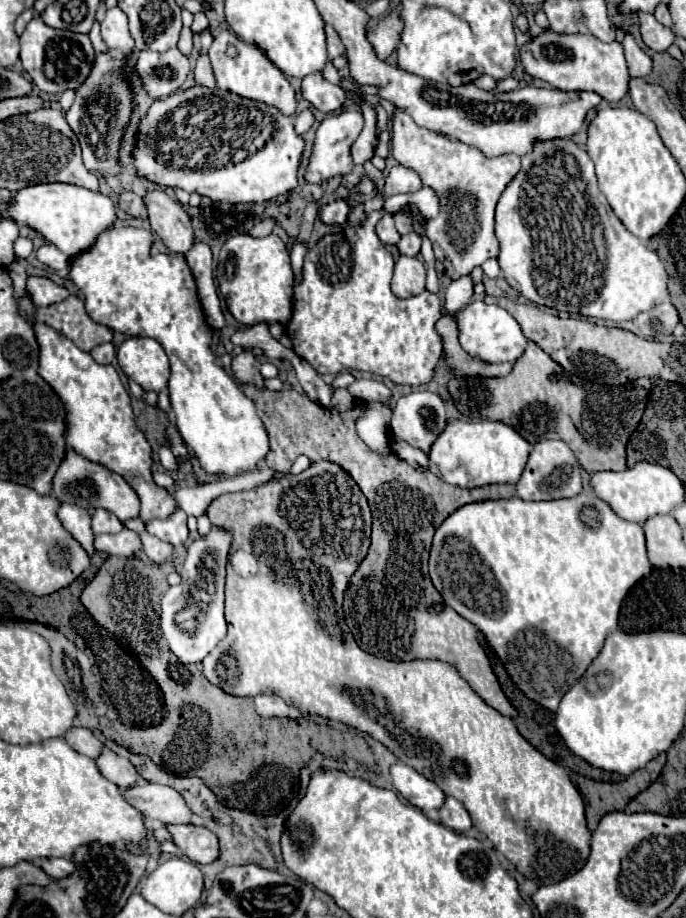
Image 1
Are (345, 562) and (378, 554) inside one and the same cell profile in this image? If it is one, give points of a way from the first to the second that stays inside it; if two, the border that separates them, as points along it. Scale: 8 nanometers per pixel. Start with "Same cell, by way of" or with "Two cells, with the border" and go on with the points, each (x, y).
Two cells, with the border (367, 501), (372, 513), (371, 546), (367, 556), (359, 565), (357, 572), (354, 572), (353, 577), (351, 577), (349, 588), (345, 591), (345, 617)

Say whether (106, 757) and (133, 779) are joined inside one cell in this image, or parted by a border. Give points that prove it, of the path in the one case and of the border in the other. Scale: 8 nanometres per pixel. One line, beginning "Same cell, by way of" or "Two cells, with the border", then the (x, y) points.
Same cell, by way of (121, 767)

